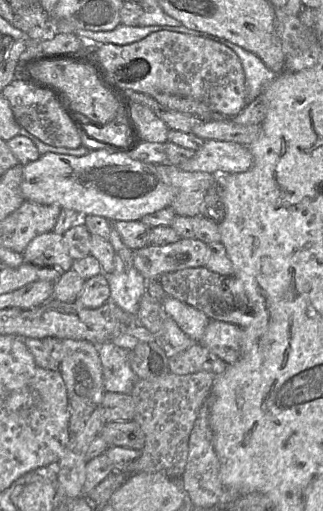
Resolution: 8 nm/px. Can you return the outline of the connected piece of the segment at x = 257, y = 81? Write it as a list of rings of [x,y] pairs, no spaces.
[[[164,26],[166,31],[170,32],[182,32],[183,34],[202,37],[210,39],[232,49],[238,56],[246,80],[246,90],[249,90],[249,100],[254,100],[266,86],[278,75],[270,68],[268,68],[264,62],[255,54],[246,51],[242,47],[233,44],[223,38],[196,30],[191,30],[185,26]]]

